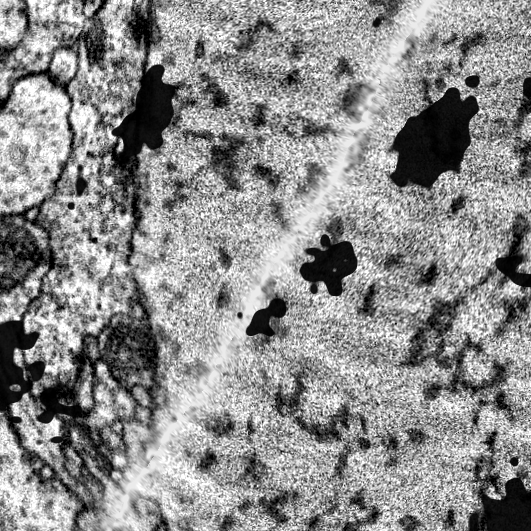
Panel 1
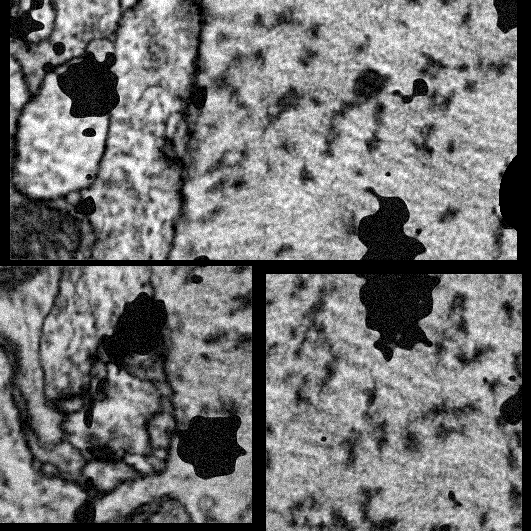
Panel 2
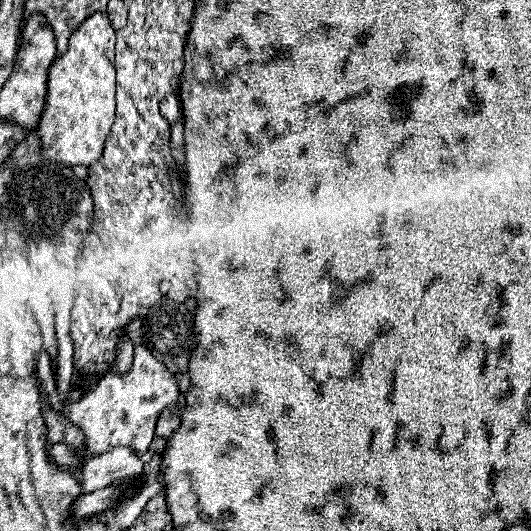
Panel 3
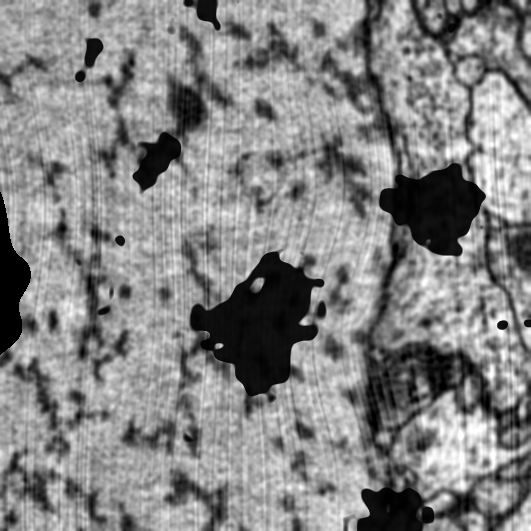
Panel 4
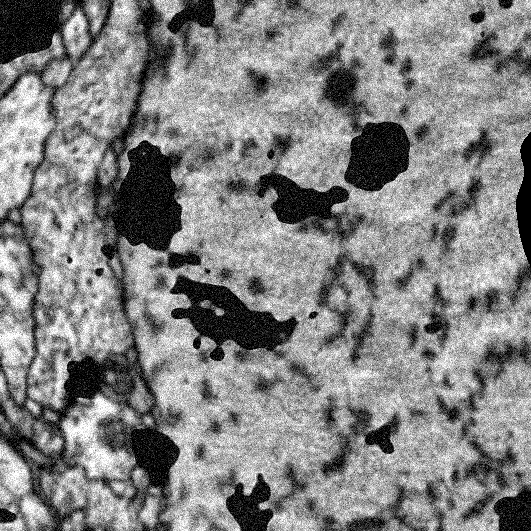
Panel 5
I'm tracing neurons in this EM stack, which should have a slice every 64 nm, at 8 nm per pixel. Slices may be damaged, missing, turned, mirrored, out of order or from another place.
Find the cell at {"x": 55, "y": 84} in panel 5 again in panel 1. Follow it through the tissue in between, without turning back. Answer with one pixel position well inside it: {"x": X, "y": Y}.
{"x": 65, "y": 64}

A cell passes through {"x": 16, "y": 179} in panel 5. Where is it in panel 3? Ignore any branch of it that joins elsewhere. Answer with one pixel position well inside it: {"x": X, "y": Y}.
{"x": 83, "y": 90}

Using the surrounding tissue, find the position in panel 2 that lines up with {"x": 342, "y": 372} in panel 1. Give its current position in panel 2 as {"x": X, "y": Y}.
{"x": 373, "y": 373}

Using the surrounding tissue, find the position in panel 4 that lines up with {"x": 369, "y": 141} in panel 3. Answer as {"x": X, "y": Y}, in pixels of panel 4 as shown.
{"x": 215, "y": 172}

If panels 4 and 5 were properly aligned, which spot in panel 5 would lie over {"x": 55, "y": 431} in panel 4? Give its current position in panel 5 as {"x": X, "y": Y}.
{"x": 469, "y": 431}

